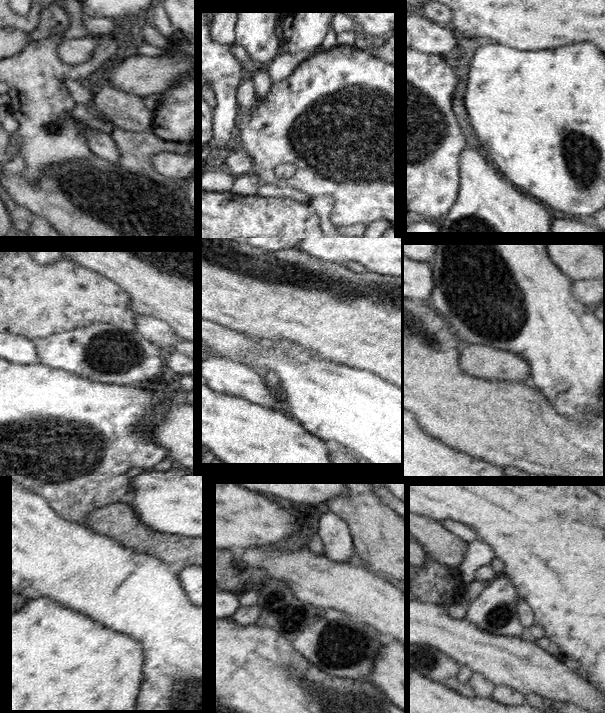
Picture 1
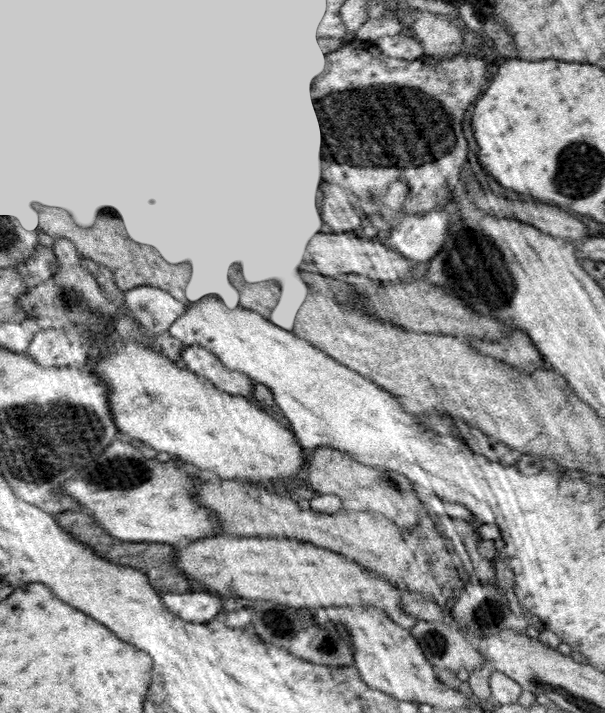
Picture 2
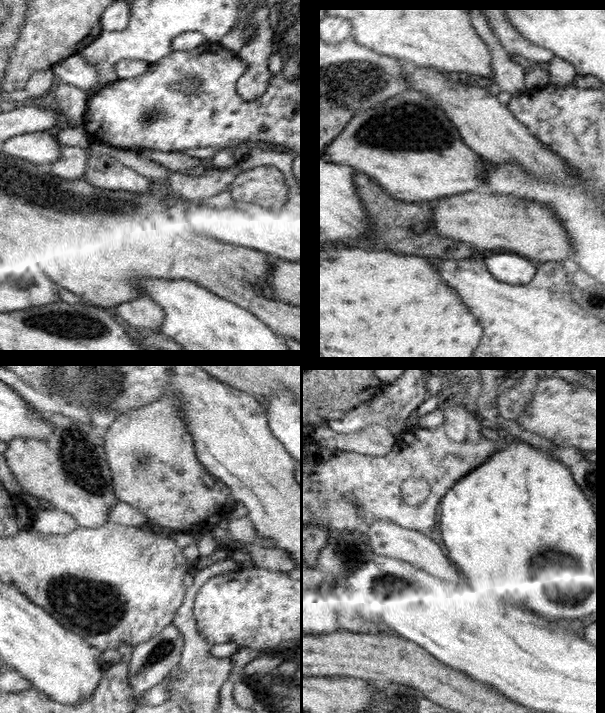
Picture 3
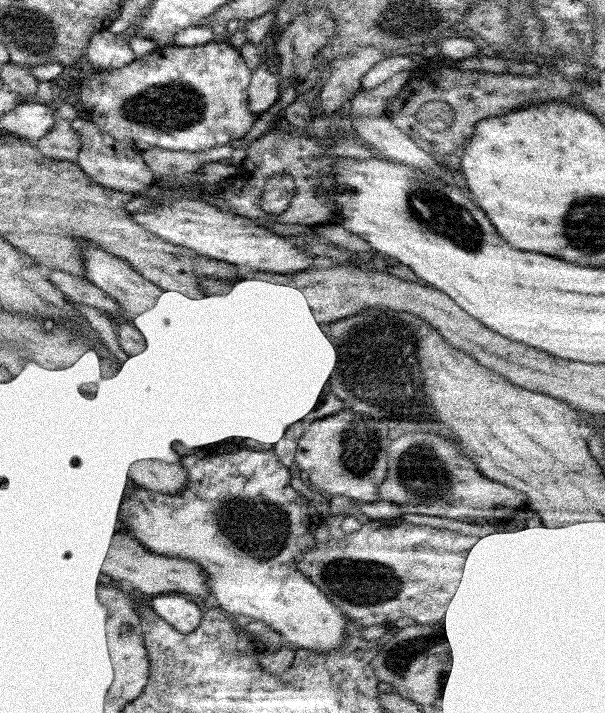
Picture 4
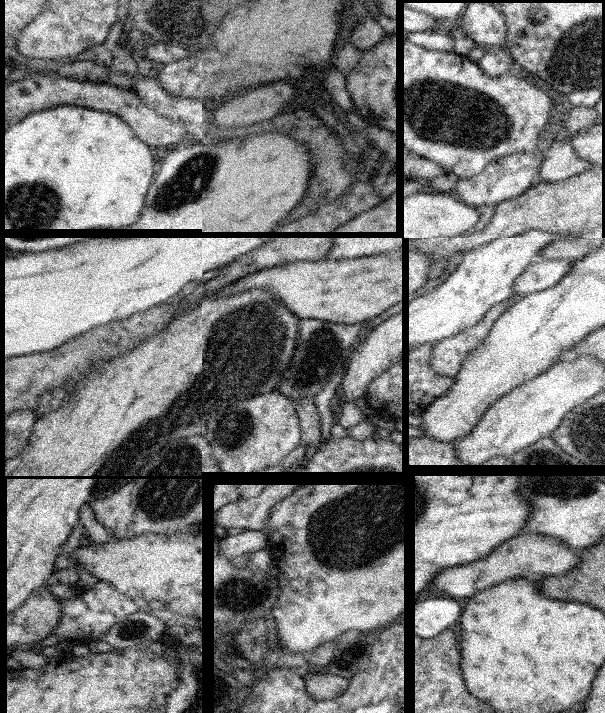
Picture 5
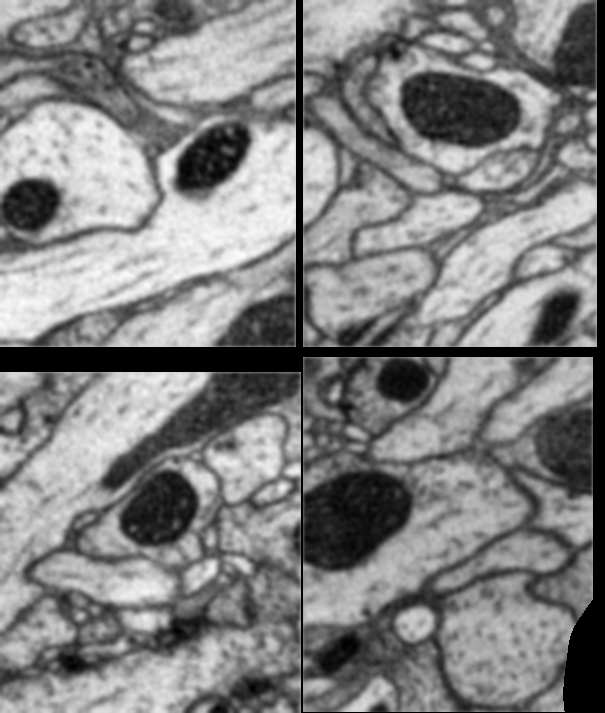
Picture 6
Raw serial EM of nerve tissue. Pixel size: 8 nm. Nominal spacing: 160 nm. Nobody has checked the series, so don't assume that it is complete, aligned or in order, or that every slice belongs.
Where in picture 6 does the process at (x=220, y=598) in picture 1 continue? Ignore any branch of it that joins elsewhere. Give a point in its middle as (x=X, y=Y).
(x=415, y=625)

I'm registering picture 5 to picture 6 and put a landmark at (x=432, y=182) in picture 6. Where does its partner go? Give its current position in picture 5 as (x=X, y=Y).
(x=439, y=189)

